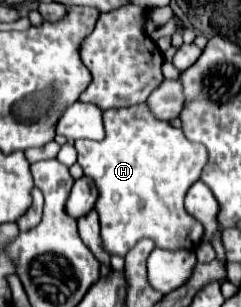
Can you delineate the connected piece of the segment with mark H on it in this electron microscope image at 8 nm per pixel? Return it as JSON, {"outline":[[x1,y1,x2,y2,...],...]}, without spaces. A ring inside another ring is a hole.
{"outline":[[136,104,132,108,118,108,104,112,104,130,106,138,100,142,94,140,76,140,78,164,84,170,84,176,92,178,98,200,96,212,102,226,102,248,110,256,126,256,136,242,142,238,154,240,158,248,164,250,196,250,200,246,200,236,204,236,204,226,192,218,184,208,186,190,200,178,200,172,208,160,204,146,190,142,182,130,154,118,146,106]]}

